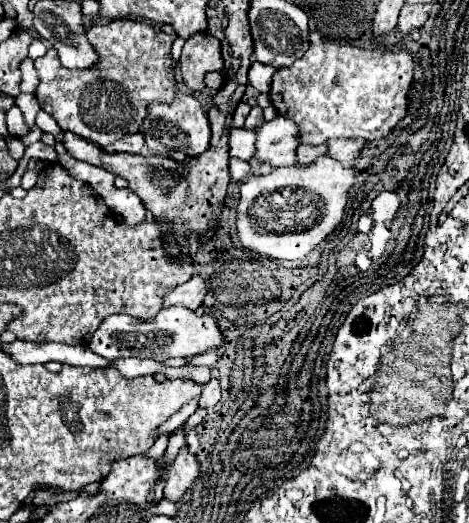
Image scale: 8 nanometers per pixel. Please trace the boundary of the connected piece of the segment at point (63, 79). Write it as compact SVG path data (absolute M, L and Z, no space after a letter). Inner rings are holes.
M120 19L108 25L90 27L88 39L100 55L100 63L92 71L64 69L52 49L48 49L42 59L34 61L40 75L36 97L40 107L60 123L62 131L70 131L98 147L106 147L140 129L148 103L168 103L174 99L178 81L170 49L176 35L160 33L148 23Z

